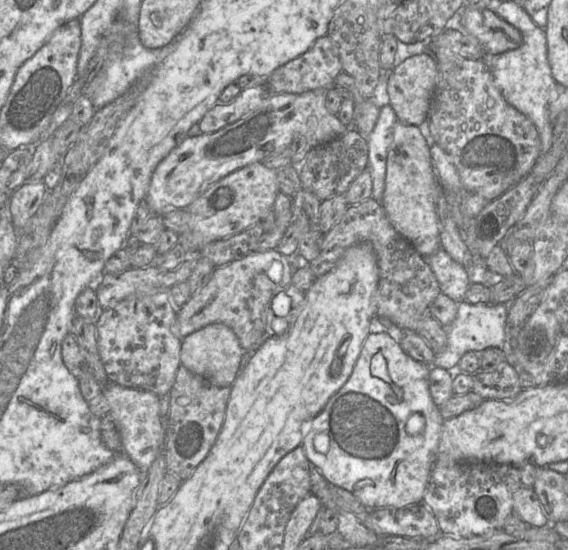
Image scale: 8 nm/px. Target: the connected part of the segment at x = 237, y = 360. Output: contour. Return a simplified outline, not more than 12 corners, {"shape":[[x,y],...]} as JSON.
{"shape":[[212,323],[182,339],[182,366],[231,387],[244,350]]}

